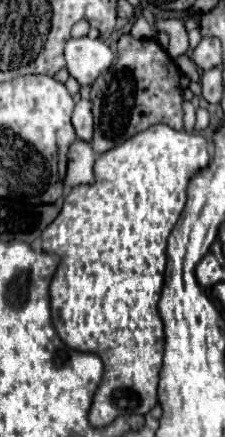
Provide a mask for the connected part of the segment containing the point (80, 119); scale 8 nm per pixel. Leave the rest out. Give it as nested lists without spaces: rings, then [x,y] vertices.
[[[80,99],[74,107],[72,113],[72,125],[76,129],[76,137],[82,141],[92,139],[92,111],[90,111],[90,101]]]

